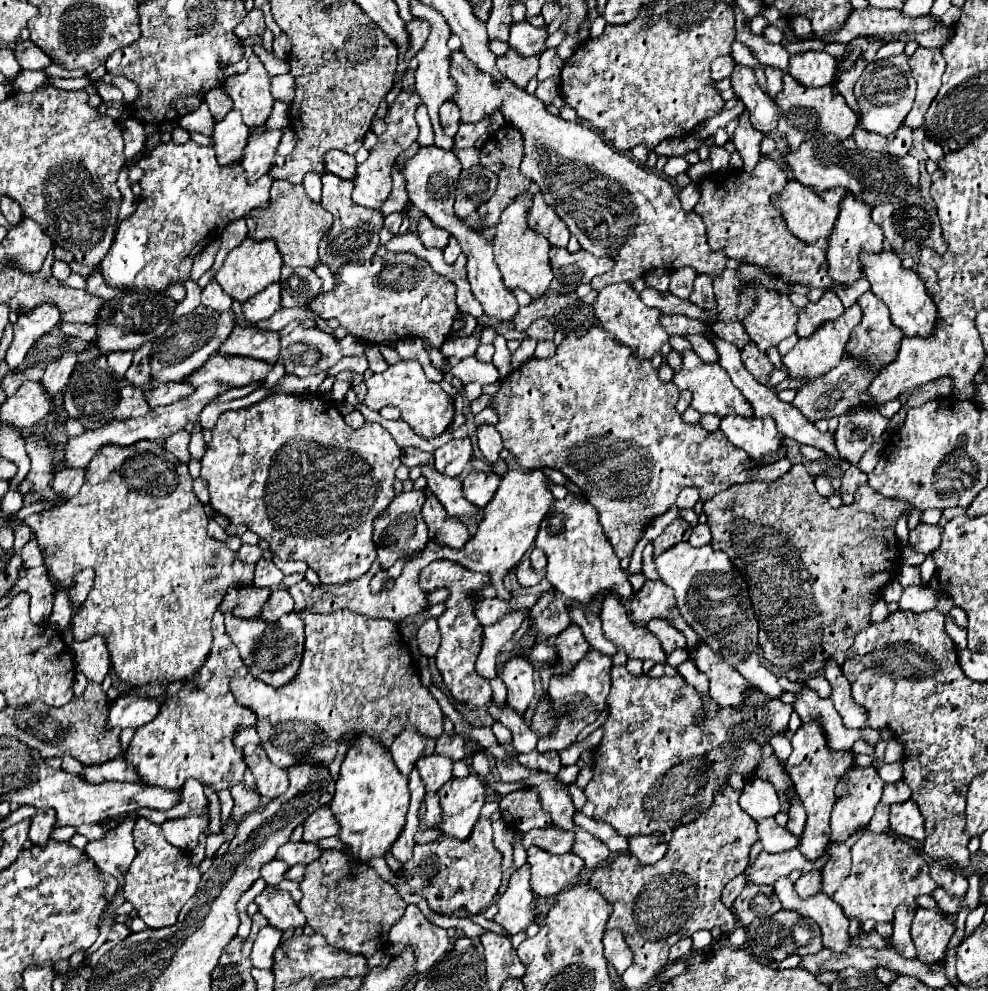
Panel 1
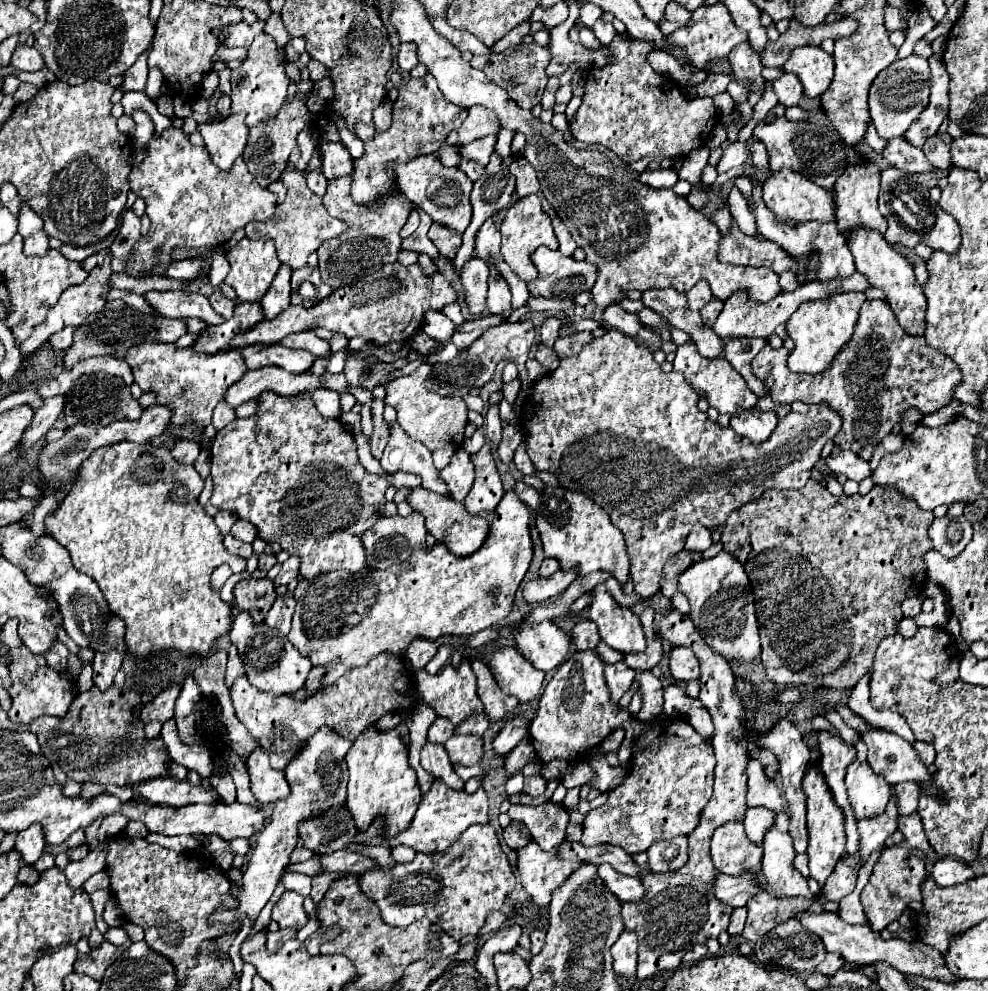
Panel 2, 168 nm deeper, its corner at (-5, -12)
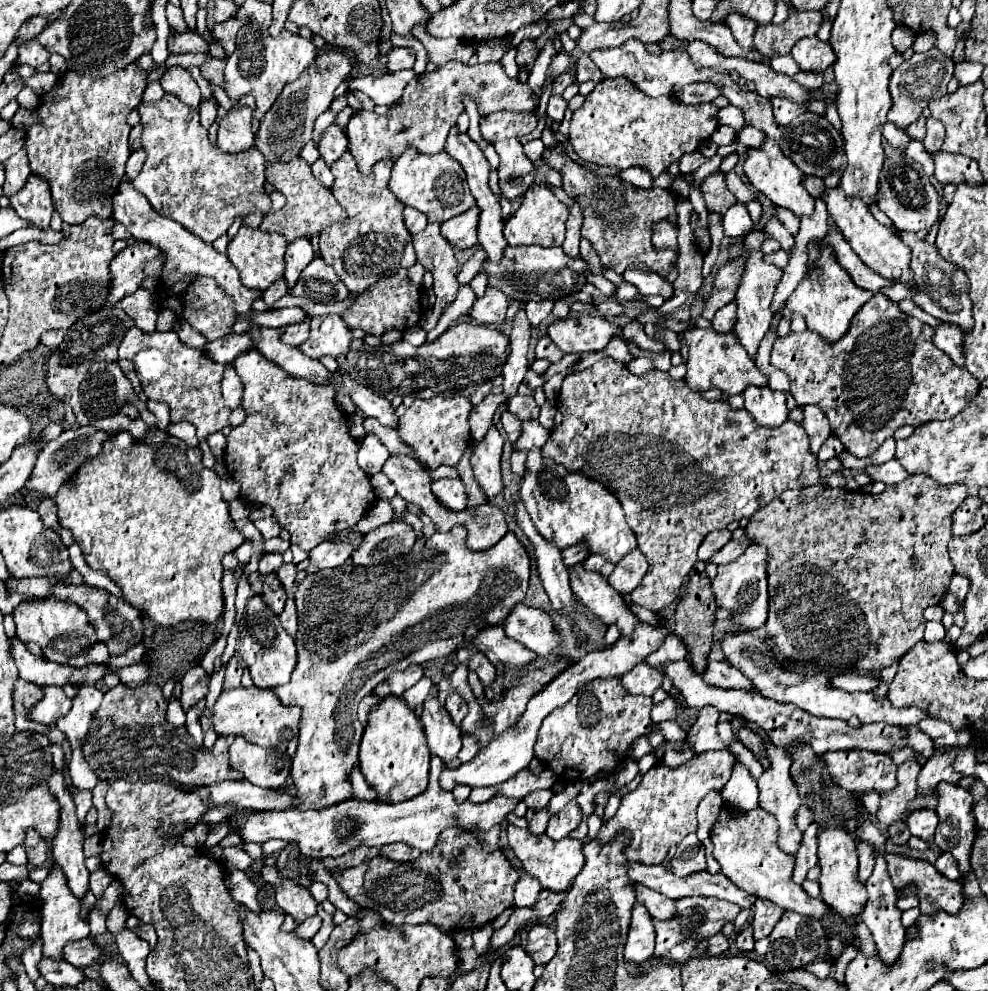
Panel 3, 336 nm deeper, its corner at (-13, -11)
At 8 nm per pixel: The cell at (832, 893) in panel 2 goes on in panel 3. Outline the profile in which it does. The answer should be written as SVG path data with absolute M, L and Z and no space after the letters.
M858 843L858 879L866 883L874 867L874 851L866 843Z

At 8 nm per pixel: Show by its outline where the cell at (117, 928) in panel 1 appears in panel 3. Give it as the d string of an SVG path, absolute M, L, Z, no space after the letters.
M92 937L68 943L64 947L64 961L72 963L74 967L88 967L96 963L102 955L104 955L104 949Z

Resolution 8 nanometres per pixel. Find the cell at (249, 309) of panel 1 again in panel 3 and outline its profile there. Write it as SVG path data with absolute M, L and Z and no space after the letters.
M302 237L296 239L288 245L286 249L286 271L284 271L284 279L288 283L288 289L292 289L292 285L296 285L300 273L304 271L304 267L314 259L314 251L310 245L310 239Z

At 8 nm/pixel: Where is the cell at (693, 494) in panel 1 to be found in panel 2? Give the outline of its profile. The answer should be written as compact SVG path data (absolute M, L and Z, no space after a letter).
M696 524L696 528L692 528L692 532L688 534L684 550L686 552L704 552L710 546L712 546L712 534L702 524Z

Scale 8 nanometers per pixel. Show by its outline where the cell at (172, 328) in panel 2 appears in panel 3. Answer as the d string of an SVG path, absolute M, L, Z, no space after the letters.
M140 287L134 295L120 299L118 307L124 309L136 321L138 329L142 329L146 333L152 333L156 329L159 300L153 291Z

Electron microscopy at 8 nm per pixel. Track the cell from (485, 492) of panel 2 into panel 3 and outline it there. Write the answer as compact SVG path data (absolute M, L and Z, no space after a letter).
M490 427L486 437L478 441L476 451L472 455L474 477L488 501L494 499L498 493L502 493L500 455L502 455L502 435L498 433L496 427Z

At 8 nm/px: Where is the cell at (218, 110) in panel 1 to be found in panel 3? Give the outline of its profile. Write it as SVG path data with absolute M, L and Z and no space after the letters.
M210 57L210 61L206 61L202 67L200 67L200 73L206 81L218 85L224 89L224 67L226 63L222 59L216 59L216 57Z

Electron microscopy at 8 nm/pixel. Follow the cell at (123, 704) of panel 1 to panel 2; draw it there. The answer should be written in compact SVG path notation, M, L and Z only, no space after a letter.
M174 684L170 688L166 688L164 692L160 692L152 704L146 704L144 706L144 712L142 712L142 720L144 724L152 722L152 720L160 720L160 722L166 722L172 718L174 714L174 702L180 694L180 684Z

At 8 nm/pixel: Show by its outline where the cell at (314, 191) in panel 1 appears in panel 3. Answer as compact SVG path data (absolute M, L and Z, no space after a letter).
M318 159L318 161L312 165L312 175L314 175L324 187L332 187L332 183L334 183L334 175L332 175L330 167L324 163L324 159Z

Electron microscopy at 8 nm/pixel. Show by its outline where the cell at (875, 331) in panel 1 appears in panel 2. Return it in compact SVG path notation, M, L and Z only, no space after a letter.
M866 300L862 304L852 340L848 344L844 344L844 348L834 356L832 364L824 372L794 374L788 368L788 356L790 356L790 352L784 346L772 348L770 344L766 344L752 360L752 372L764 380L764 384L770 388L772 400L778 404L780 402L792 404L796 400L802 400L806 404L824 402L832 410L836 410L842 416L842 428L832 438L832 442L838 444L842 450L852 450L854 454L858 454L864 460L870 460L874 446L886 434L890 434L894 424L900 422L902 412L906 412L908 408L916 408L920 414L932 414L932 412L944 408L952 400L954 388L962 382L962 372L958 370L954 360L944 356L942 352L926 346L924 336L908 336L900 328L890 304L884 300Z

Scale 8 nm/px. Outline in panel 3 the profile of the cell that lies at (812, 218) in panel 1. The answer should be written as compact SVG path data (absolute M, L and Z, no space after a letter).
M766 139L764 149L752 149L748 153L746 163L744 163L744 173L750 179L750 183L758 191L762 191L774 205L792 211L796 217L808 217L814 211L814 197L802 185L804 177L800 175L800 169L792 163L792 159L788 159L780 151L780 147L776 147L772 139Z

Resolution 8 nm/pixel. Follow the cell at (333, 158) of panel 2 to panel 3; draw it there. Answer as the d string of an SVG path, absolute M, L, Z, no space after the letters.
M334 123L328 127L328 131L322 135L320 143L318 143L318 151L320 157L332 165L336 159L340 159L340 155L344 155L348 151L348 137L344 135L344 131L340 131Z

